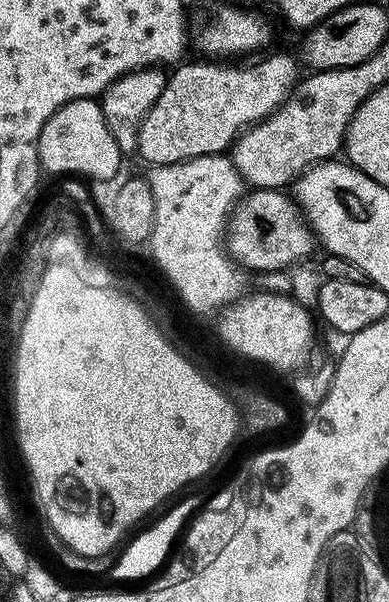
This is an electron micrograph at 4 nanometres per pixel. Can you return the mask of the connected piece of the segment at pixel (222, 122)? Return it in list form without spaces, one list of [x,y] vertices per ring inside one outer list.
[[[273,54],[270,58],[260,58],[238,61],[241,62],[238,66],[228,66],[225,63],[228,61],[225,60],[186,61],[178,65],[172,71],[174,74],[168,75],[159,100],[155,100],[152,108],[145,113],[145,119],[139,128],[136,153],[141,154],[142,160],[149,162],[150,167],[186,162],[208,154],[225,154],[242,132],[274,114],[293,93],[299,81],[299,62],[294,55],[294,59],[289,54]]]

